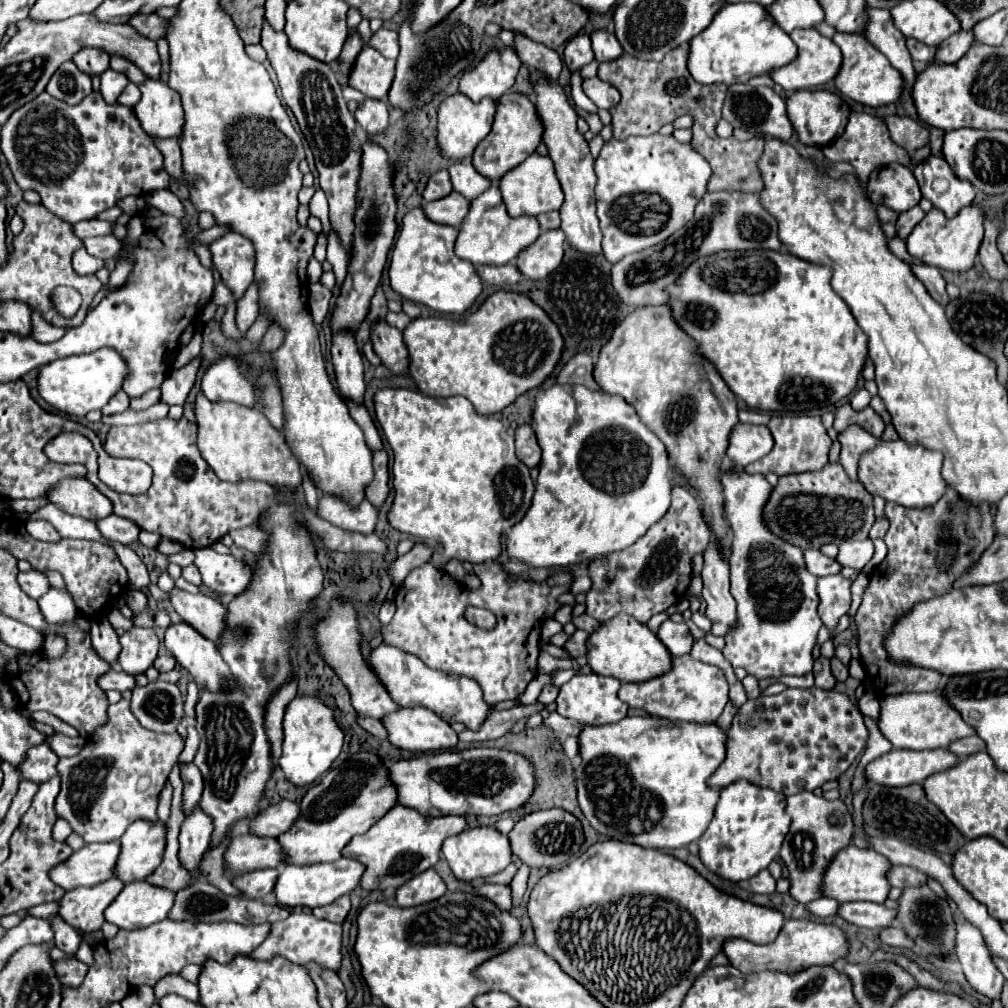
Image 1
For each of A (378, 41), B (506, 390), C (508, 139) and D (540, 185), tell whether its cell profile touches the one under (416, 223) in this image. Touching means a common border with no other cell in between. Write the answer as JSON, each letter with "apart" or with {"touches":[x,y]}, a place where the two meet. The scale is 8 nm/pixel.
{"A":"apart","B":{"touches":[455,316]},"C":"apart","D":"apart"}

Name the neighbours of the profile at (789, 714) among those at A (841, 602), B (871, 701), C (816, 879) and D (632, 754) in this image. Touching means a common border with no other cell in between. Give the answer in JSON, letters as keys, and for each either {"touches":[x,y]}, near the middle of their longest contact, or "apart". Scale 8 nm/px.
{"A":"apart","B":{"touches":[858,709]},"C":{"touches":[799,792]},"D":{"touches":[720,765]}}

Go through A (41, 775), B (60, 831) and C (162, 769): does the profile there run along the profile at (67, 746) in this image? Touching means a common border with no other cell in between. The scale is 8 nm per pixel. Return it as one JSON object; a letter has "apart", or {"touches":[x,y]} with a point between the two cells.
{"A":{"touches":[52,749]},"B":"apart","C":{"touches":[76,753]}}

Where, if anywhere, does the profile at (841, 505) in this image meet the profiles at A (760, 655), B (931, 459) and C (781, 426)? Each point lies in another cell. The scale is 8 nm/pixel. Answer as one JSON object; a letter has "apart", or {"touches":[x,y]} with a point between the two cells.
{"A":{"touches":[770,527]},"B":{"touches":[865,489]},"C":{"touches":[804,471]}}

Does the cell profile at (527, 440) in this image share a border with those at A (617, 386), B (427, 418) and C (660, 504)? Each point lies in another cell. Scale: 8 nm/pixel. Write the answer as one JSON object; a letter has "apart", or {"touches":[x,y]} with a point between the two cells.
{"A":"apart","B":{"touches":[516,455]},"C":{"touches":[537,443]}}

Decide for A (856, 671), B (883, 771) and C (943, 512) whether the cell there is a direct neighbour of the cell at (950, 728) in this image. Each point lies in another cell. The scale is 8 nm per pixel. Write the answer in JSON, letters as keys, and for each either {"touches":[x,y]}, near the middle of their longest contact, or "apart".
{"A":"apart","B":{"touches":[920,750]},"C":{"touches":[908,692]}}

